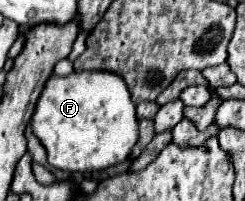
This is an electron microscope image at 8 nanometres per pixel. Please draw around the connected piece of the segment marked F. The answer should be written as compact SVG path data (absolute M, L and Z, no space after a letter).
M101 70L79 72L79 74L73 72L65 78L51 74L51 78L45 82L45 88L31 116L31 130L45 146L47 162L53 168L65 172L97 172L115 166L119 162L125 162L139 136L137 124L139 122L135 116L135 104L131 102L131 94L123 84L123 78L113 72L101 72Z

